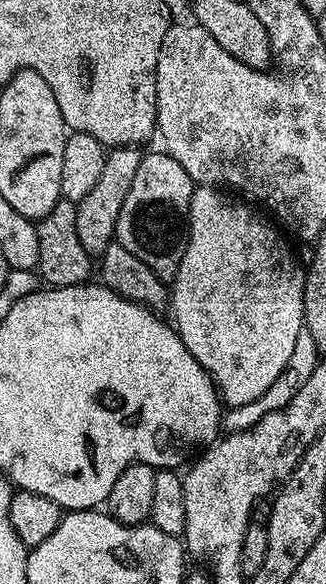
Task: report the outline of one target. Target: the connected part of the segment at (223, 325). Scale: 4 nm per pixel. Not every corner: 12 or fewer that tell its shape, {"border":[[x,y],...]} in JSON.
{"border":[[194,189],[172,324],[231,409],[304,331],[279,229]]}

